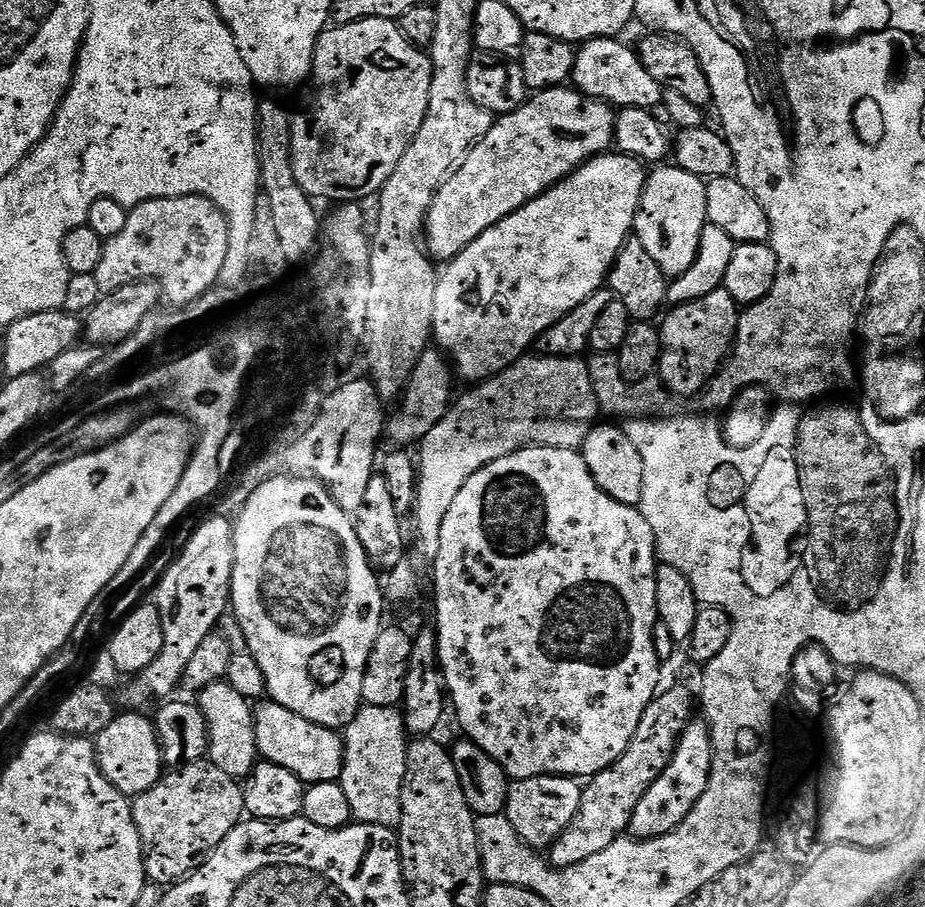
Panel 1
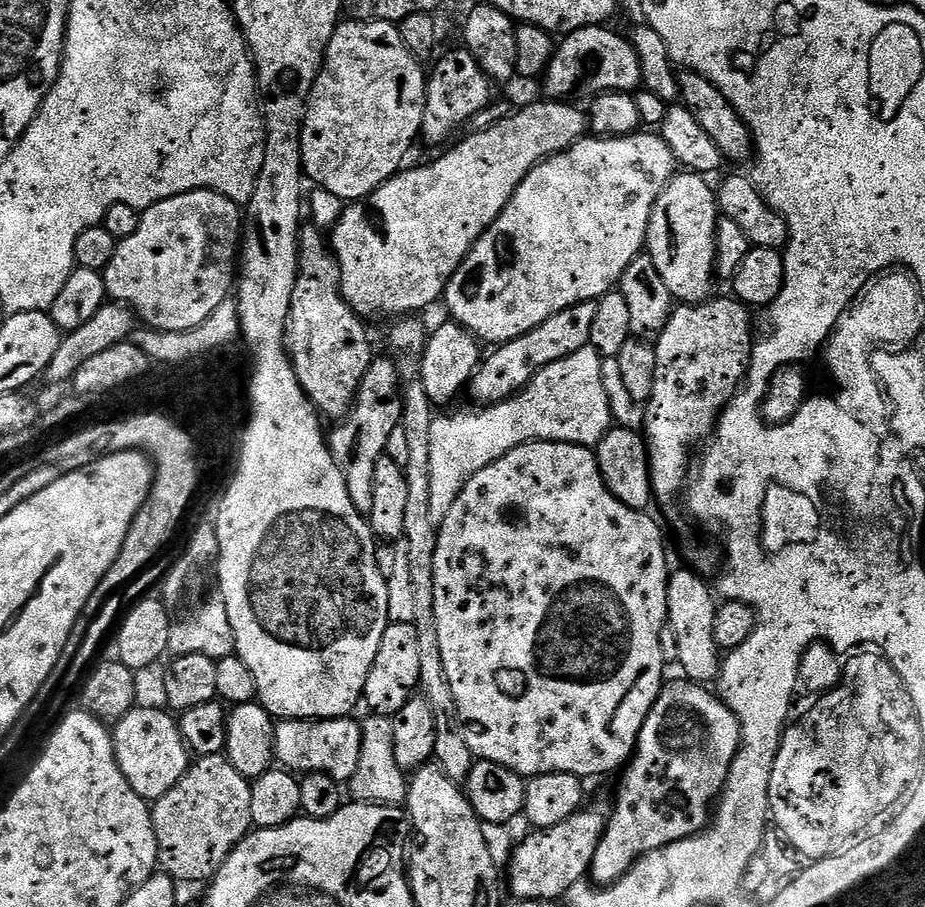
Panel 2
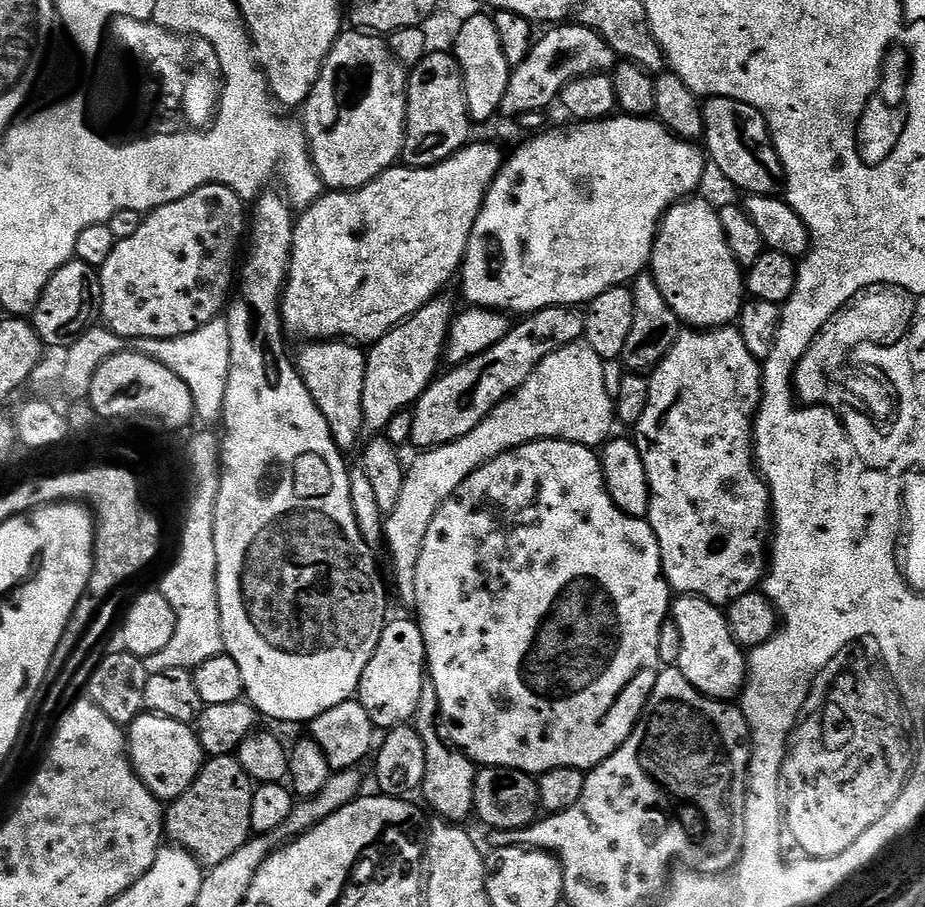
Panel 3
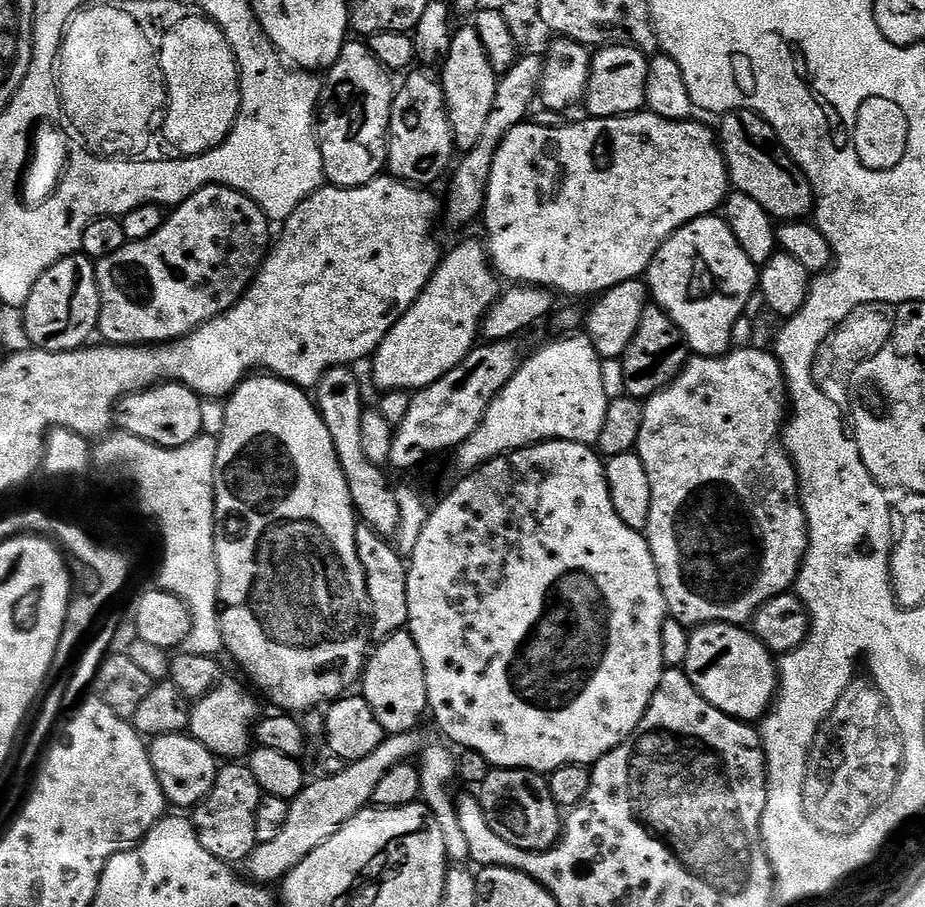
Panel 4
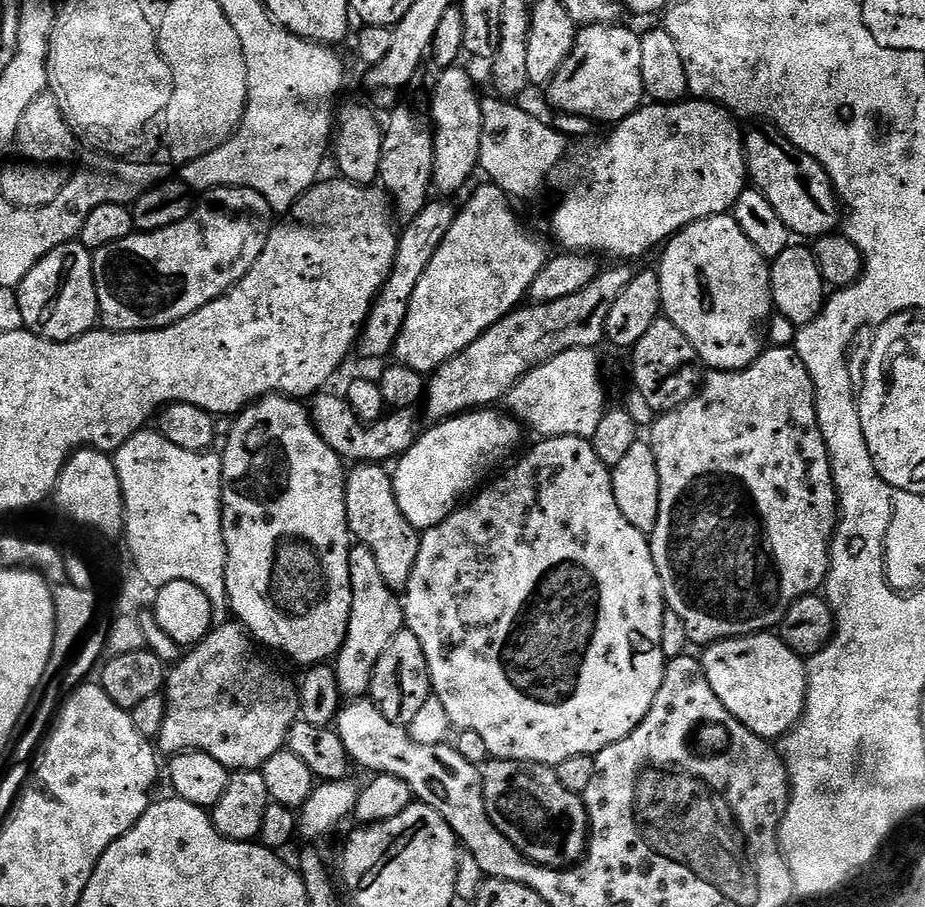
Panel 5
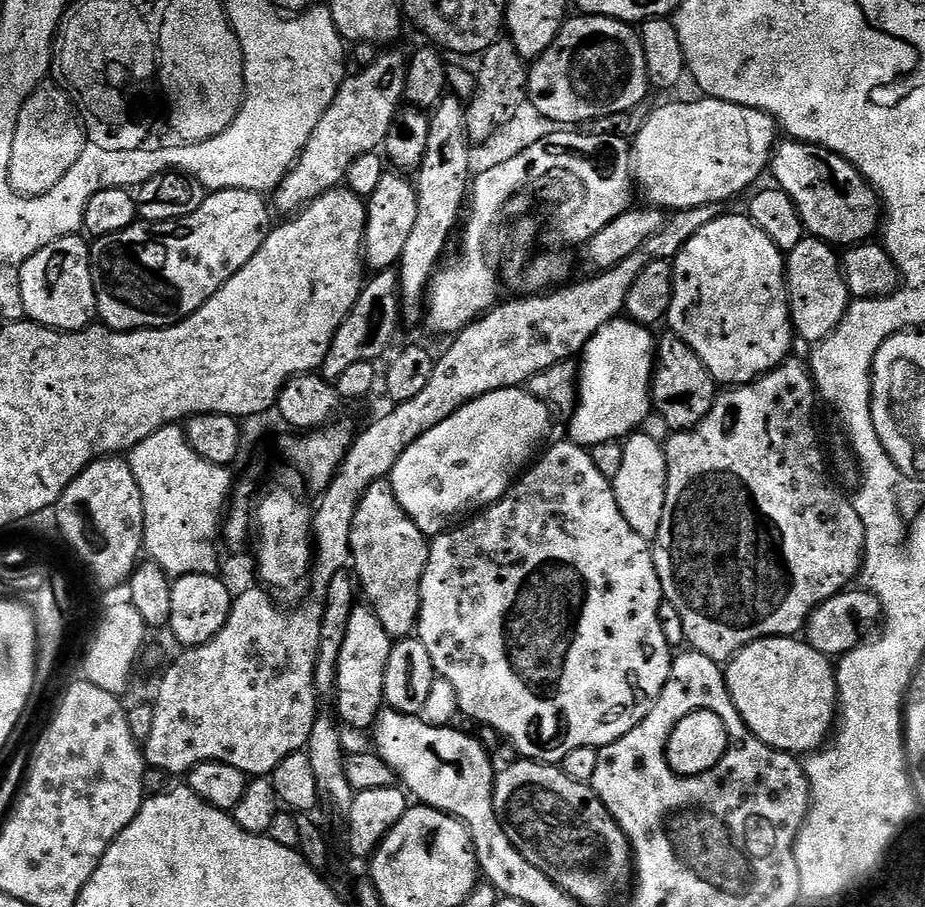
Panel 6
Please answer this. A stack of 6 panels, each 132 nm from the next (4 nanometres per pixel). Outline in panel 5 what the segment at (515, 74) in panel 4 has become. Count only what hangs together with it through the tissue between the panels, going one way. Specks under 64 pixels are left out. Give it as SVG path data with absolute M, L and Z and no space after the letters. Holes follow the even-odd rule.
M448 198L429 199L428 205L418 214L418 218L407 221L403 225L396 242L396 257L394 266L380 287L380 295L372 305L370 314L364 322L358 337L358 352L364 356L384 356L393 351L396 339L402 330L402 322L406 322L406 310L410 310L410 298L414 298L414 286L418 286L418 278L430 266L430 258L434 258L434 250L442 246L447 231L454 222L458 211L457 205L452 205Z

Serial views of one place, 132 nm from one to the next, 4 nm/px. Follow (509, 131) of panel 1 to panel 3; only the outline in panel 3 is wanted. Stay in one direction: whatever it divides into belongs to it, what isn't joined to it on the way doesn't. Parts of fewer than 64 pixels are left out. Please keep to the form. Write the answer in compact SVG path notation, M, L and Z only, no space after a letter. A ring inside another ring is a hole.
M469 143L441 164L429 168L410 168L393 166L378 178L374 178L363 188L351 190L328 190L320 199L315 200L309 208L303 209L296 220L292 254L288 265L288 283L284 286L284 295L280 297L280 318L282 328L289 337L297 336L300 342L315 342L317 340L339 340L355 342L360 346L371 346L384 337L391 328L397 328L402 321L408 319L422 306L441 295L444 284L453 283L454 277L461 271L464 255L470 242L470 234L474 230L474 222L478 222L478 214L484 205L488 188L494 182L498 170L506 159L505 153L500 153L496 144Z

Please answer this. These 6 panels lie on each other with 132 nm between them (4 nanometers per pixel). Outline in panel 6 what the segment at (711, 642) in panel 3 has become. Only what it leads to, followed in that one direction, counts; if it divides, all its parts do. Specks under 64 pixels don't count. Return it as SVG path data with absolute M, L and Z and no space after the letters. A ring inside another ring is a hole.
M768 636L748 644L727 661L724 680L746 726L771 748L807 754L829 739L838 716L836 670L829 657L818 654L803 639Z

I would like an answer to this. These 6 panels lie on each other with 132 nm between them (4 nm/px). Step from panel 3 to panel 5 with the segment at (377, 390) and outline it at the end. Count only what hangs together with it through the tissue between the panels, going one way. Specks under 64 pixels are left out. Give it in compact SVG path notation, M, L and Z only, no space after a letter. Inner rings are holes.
M484 182L481 188L472 192L472 197L457 211L450 230L430 266L426 266L418 286L414 286L414 298L410 298L410 310L406 310L406 322L396 339L394 349L395 363L410 366L425 374L431 374L441 368L454 354L466 350L474 338L478 338L490 326L506 318L525 303L531 284L539 271L549 262L548 248L536 236L528 233L528 228L516 217L513 201L497 184Z

